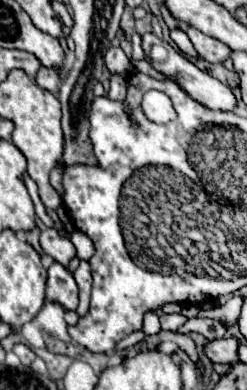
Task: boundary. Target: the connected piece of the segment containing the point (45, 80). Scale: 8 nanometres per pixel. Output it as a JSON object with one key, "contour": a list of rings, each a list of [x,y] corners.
{"contour":[[[42,67],[36,83],[38,83],[42,89],[56,91],[58,85],[60,85],[60,79],[62,79],[62,77],[60,77],[60,69],[56,69],[56,67]]]}

